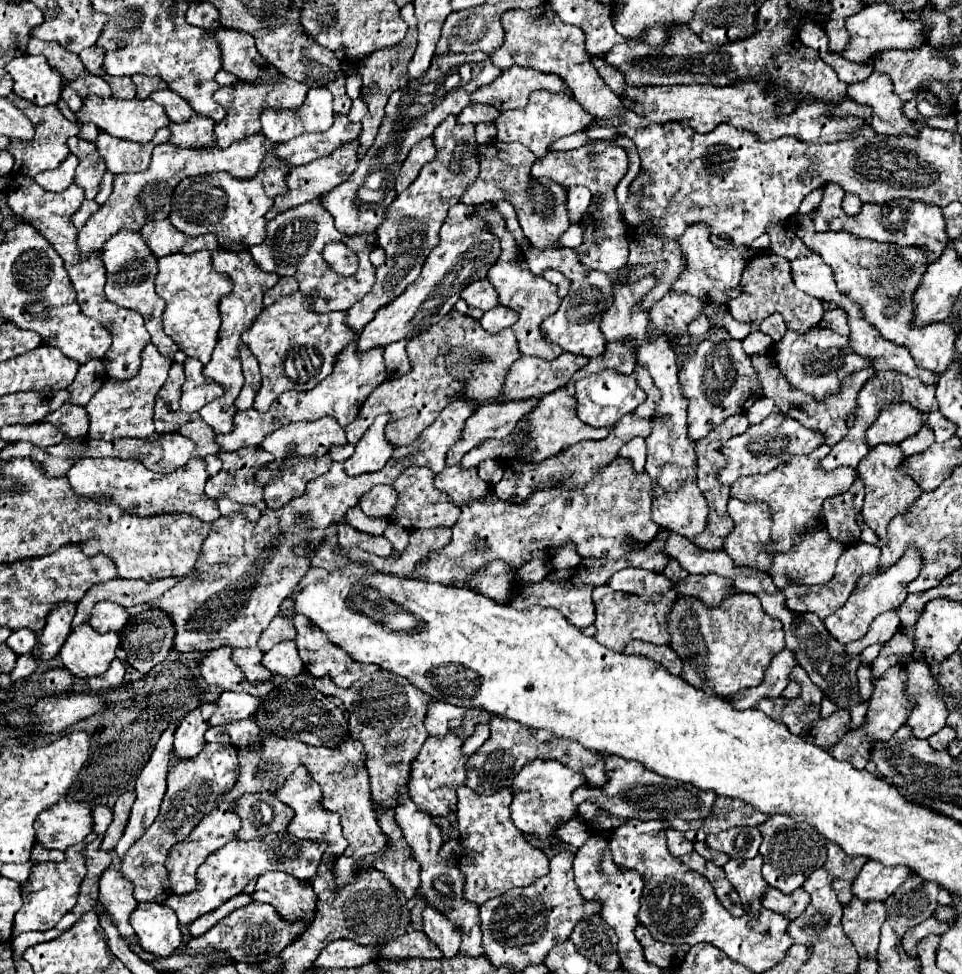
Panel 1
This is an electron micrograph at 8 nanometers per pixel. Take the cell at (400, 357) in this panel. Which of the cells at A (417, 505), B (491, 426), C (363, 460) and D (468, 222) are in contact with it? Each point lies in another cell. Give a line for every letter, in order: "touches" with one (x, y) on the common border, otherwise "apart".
A: apart
B: apart
C: apart
D: touches (395, 342)

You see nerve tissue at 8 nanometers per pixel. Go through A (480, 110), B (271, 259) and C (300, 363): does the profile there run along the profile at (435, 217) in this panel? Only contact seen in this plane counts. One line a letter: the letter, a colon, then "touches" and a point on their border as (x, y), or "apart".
A: touches (462, 123)
B: touches (368, 291)
C: touches (349, 325)

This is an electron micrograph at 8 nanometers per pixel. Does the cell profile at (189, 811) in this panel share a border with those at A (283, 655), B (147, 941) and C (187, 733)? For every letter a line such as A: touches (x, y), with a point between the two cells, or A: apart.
A: apart
B: touches (151, 901)
C: touches (193, 757)

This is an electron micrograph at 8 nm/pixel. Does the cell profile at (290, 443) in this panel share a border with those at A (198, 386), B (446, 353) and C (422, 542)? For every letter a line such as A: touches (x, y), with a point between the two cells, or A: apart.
A: apart
B: touches (345, 435)
C: apart

